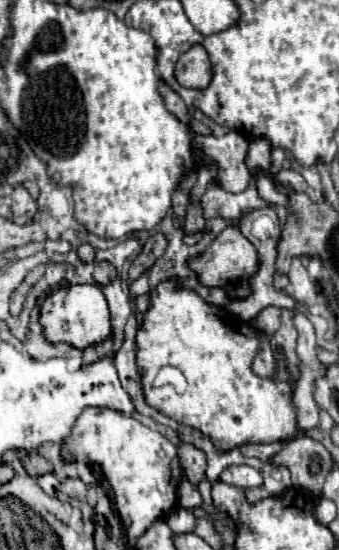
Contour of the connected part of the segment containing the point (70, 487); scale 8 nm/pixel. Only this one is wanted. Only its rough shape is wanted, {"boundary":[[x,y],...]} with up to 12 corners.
{"boundary":[[66,478],[62,492],[76,500],[86,498],[86,484],[80,478]]}

